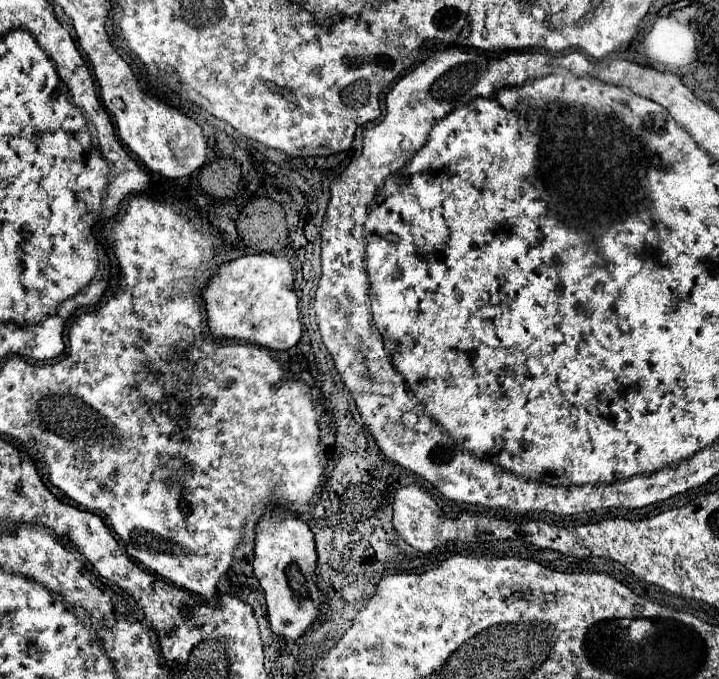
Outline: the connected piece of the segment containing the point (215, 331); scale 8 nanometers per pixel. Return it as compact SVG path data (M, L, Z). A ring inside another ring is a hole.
M247 254L225 262L201 290L207 304L207 324L213 338L243 340L271 350L293 348L303 332L293 288L293 268L275 254Z

